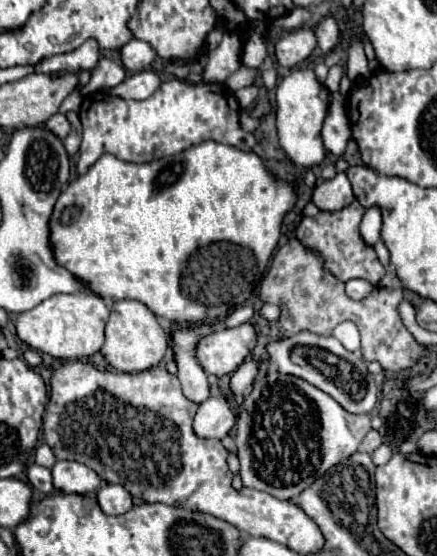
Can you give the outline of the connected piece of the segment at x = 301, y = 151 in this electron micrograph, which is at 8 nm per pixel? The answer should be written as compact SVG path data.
M293 69L277 85L277 133L283 151L299 169L311 169L325 159L321 125L327 113L329 91L321 85L311 69Z

